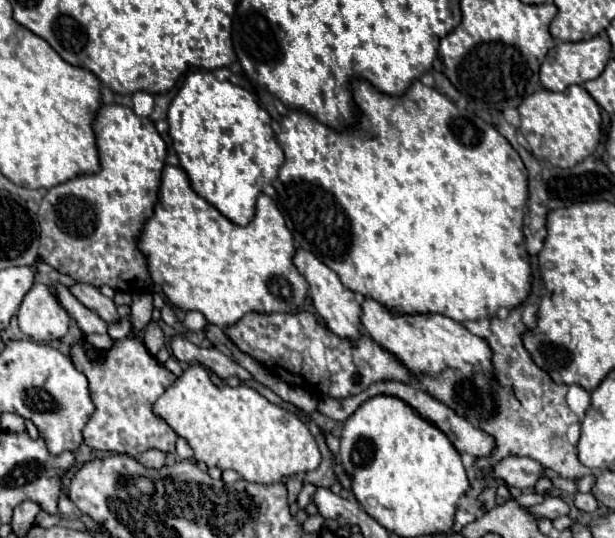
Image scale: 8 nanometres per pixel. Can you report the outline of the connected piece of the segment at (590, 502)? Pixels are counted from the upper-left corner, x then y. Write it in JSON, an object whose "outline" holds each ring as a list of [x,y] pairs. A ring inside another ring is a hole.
{"outline":[[[577,493],[575,495],[575,507],[579,507],[581,511],[589,511],[591,513],[591,511],[595,511],[599,507],[599,503],[597,503],[593,493]]]}

